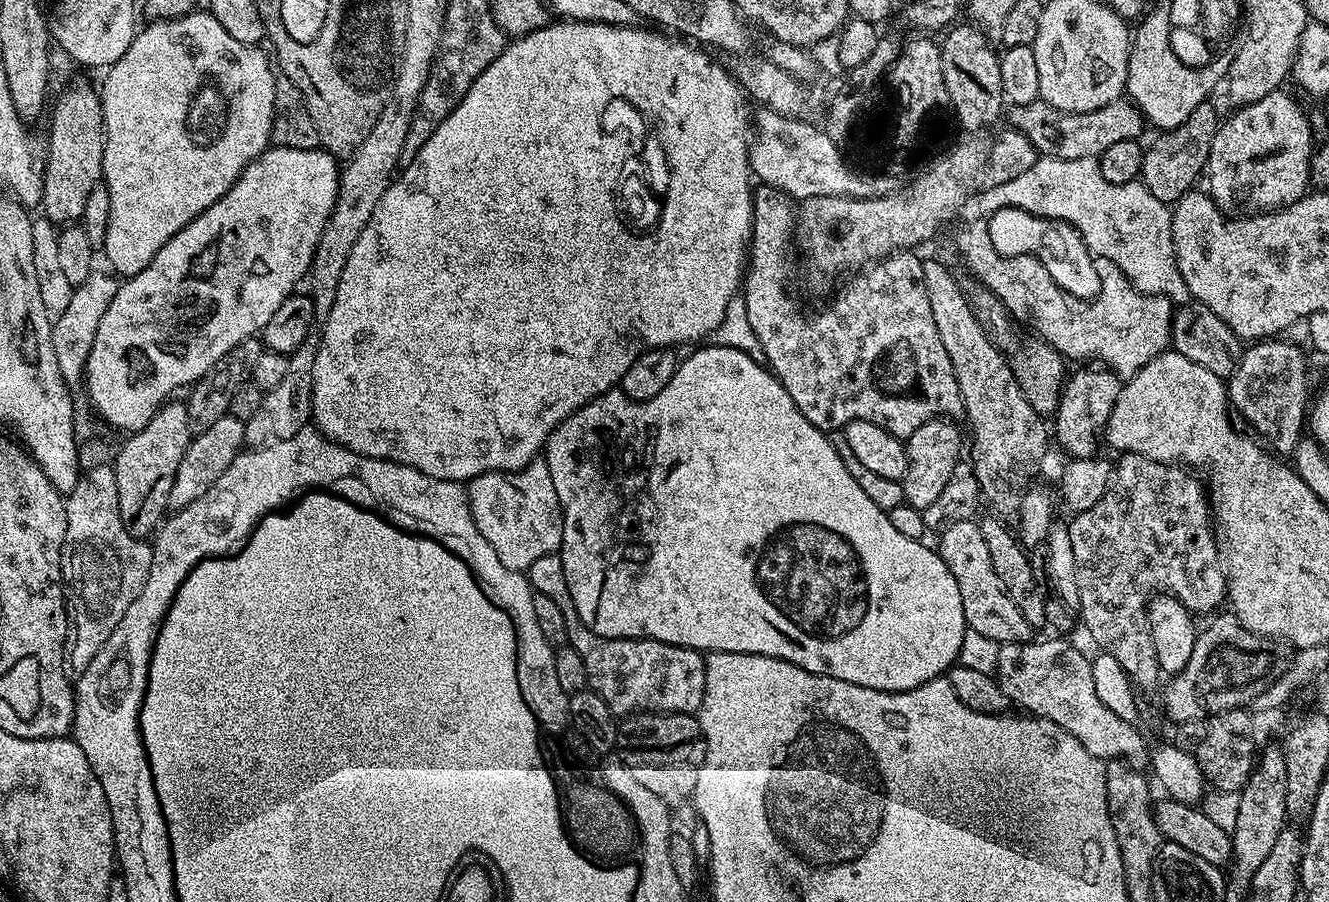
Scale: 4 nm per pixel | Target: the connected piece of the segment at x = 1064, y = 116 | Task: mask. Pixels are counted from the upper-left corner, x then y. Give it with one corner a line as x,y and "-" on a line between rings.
1039,99
1023,106
1014,106
1009,114
1009,125
1025,135
1039,155
1063,160
1086,157
1097,159
1107,148
1114,146
1114,142
1143,137
1144,126
1146,128
1144,116
1132,102
1107,104
1092,111
1062,112

